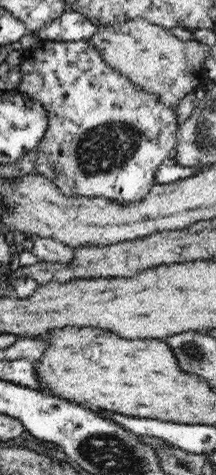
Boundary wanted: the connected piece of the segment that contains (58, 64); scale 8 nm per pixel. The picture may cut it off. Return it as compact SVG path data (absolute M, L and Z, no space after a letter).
M85 40L81 41L41 41L37 47L26 53L18 68L23 72L21 84L16 87L23 95L28 95L41 102L46 109L49 119L49 127L39 143L37 149L37 173L43 174L57 185L59 190L68 197L105 197L119 203L135 203L143 200L150 193L150 188L155 184L155 171L167 158L172 157L179 136L179 127L175 118L175 109L159 102L155 94L149 94L145 90L137 90L135 85L123 74L111 69L111 66L103 60L101 54Z

